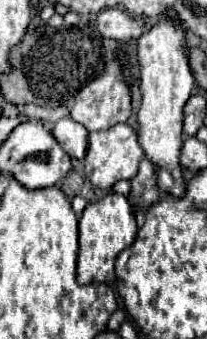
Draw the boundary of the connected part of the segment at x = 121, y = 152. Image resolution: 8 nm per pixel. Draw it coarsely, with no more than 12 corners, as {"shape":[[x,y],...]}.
{"shape":[[128,123],[88,135],[94,187],[132,179],[144,151]]}

